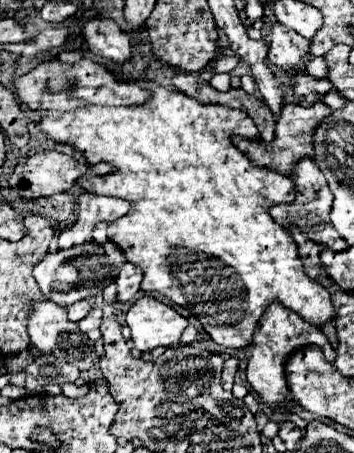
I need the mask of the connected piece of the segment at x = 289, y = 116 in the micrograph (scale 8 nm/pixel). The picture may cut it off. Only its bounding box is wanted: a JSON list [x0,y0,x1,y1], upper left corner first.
[232,101,332,175]

